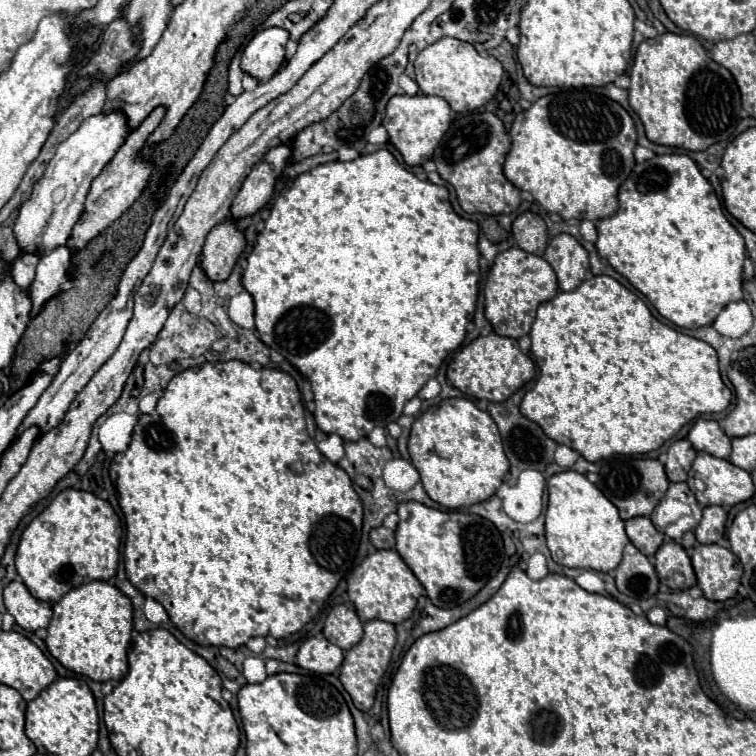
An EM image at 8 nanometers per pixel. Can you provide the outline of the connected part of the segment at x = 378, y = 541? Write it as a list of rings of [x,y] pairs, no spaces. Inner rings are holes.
[[[384,526],[380,528],[374,528],[370,532],[370,542],[380,550],[380,548],[386,548],[386,550],[392,550],[394,548],[394,530],[388,530]]]

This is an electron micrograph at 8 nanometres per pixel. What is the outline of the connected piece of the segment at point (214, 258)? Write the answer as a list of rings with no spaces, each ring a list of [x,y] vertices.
[[[228,218],[226,222],[218,224],[206,236],[206,244],[202,248],[200,266],[206,278],[212,282],[224,282],[230,276],[244,246],[244,234],[238,232],[234,220]]]

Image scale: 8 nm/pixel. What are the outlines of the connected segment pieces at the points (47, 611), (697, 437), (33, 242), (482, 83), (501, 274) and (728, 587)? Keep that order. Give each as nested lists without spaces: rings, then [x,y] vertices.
[[[10,582],[6,586],[4,604],[8,614],[12,614],[16,624],[26,632],[34,632],[50,624],[52,618],[50,604],[36,600],[22,582]]]
[[[698,418],[690,428],[690,442],[698,452],[712,454],[716,458],[730,456],[730,438],[720,430],[718,422]]]
[[[112,112],[108,116],[96,114],[86,118],[82,126],[58,146],[44,176],[34,184],[32,196],[22,204],[18,222],[14,222],[14,238],[18,238],[22,254],[46,254],[70,238],[72,226],[84,210],[84,198],[92,180],[112,160],[126,136],[126,116],[122,112]]]
[[[442,38],[426,46],[414,60],[414,68],[422,94],[444,98],[454,112],[466,112],[484,106],[496,94],[502,80],[502,64],[494,56],[482,56],[472,44],[456,38]]]
[[[514,246],[506,252],[500,252],[494,260],[494,266],[484,286],[484,296],[486,296],[484,314],[498,336],[518,340],[530,332],[530,326],[536,318],[536,308],[542,302],[554,298],[556,294],[558,294],[558,284],[550,264],[544,258],[528,254]]]
[[[698,544],[692,554],[692,566],[698,578],[698,588],[708,600],[728,600],[738,592],[742,566],[730,550],[718,544]]]

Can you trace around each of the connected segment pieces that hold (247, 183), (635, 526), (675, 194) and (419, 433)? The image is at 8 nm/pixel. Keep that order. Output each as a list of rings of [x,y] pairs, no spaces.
[[[260,160],[248,178],[244,180],[240,192],[236,194],[232,208],[230,208],[230,218],[246,218],[256,214],[274,194],[274,182],[276,182],[276,170],[270,162]]]
[[[644,516],[630,518],[630,522],[626,522],[626,534],[630,542],[648,558],[652,558],[660,548],[660,544],[664,542],[664,534],[654,528],[650,518]]]
[[[664,154],[664,156],[654,156],[652,160],[646,160],[642,164],[636,164],[632,174],[624,180],[624,184],[620,186],[620,192],[618,192],[618,202],[620,202],[620,208],[614,216],[610,218],[604,218],[604,220],[598,220],[596,222],[596,230],[598,230],[598,240],[596,240],[596,250],[602,258],[608,260],[608,264],[618,272],[622,274],[624,278],[628,278],[628,282],[640,290],[648,300],[650,304],[658,310],[660,316],[664,316],[666,320],[674,322],[676,326],[680,328],[702,328],[702,326],[708,326],[714,322],[714,318],[720,314],[720,310],[734,302],[734,300],[742,300],[742,266],[744,266],[744,258],[746,258],[746,248],[744,248],[744,238],[738,234],[738,230],[730,224],[730,220],[724,216],[724,210],[720,206],[720,200],[716,198],[714,194],[714,188],[710,186],[710,182],[700,174],[696,162],[684,154]]]
[[[448,398],[436,406],[430,406],[426,412],[422,412],[412,424],[408,452],[410,452],[410,460],[414,468],[420,472],[426,494],[434,502],[452,510],[462,508],[462,506],[472,506],[490,498],[500,488],[510,468],[508,458],[502,448],[502,438],[498,434],[494,420],[490,418],[488,412],[478,410],[476,404],[468,398]]]

